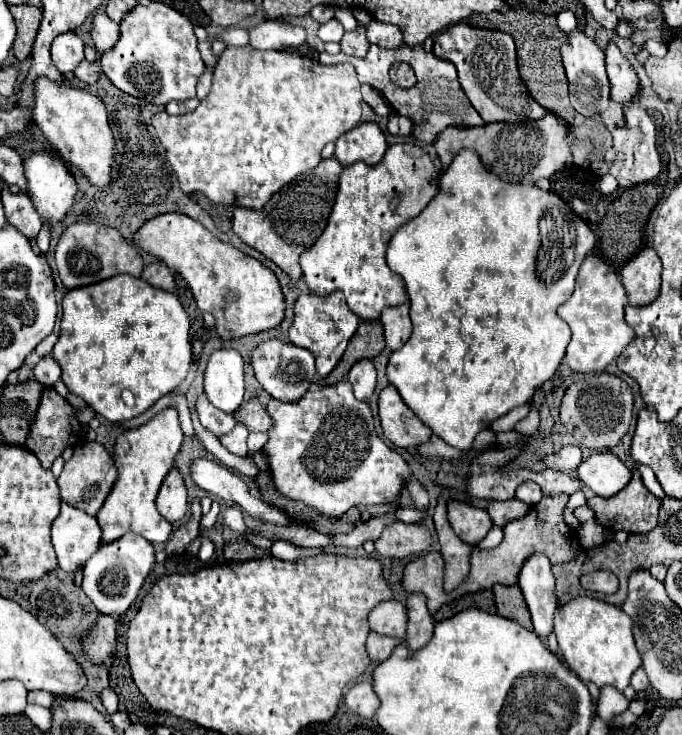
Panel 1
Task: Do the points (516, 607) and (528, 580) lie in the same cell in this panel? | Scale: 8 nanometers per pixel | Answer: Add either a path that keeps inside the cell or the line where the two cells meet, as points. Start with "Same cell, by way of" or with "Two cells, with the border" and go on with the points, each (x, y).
Two cells, with the border (518, 584), (521, 588), (521, 591), (523, 592), (525, 601), (527, 602), (532, 617), (533, 630)

